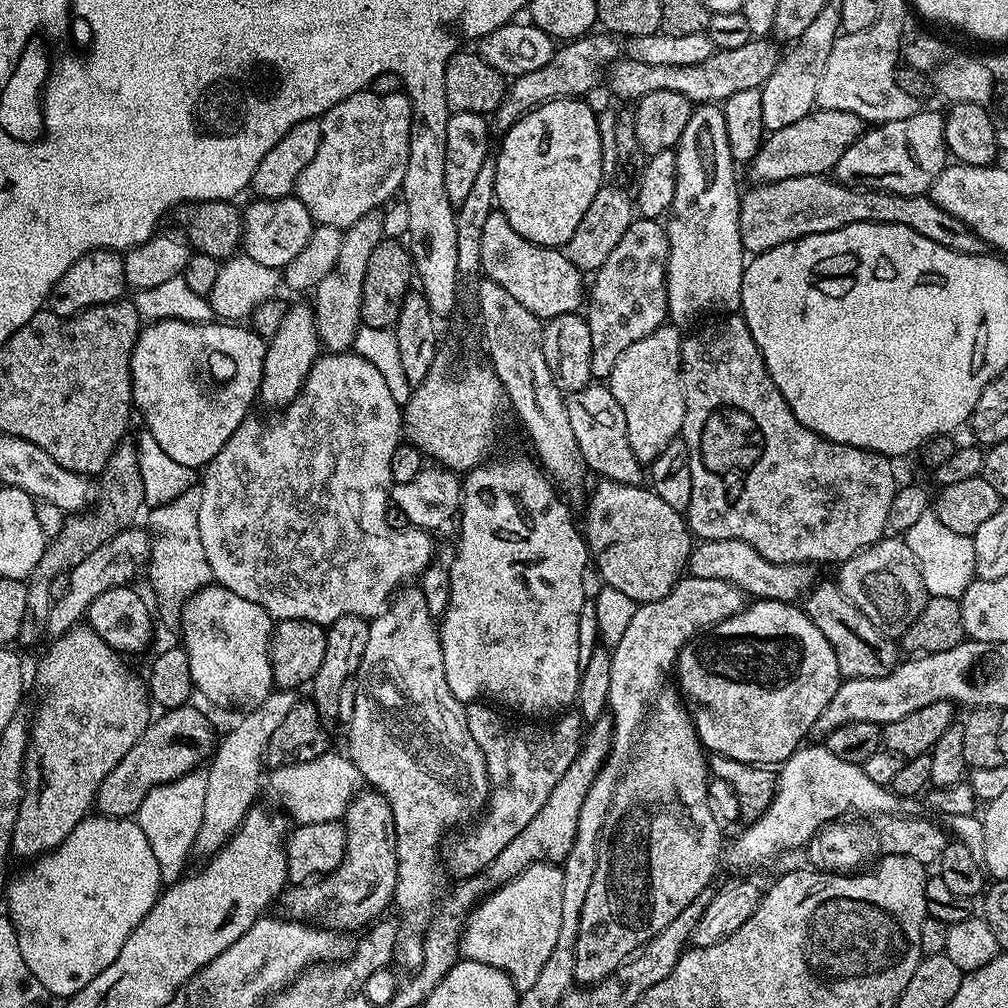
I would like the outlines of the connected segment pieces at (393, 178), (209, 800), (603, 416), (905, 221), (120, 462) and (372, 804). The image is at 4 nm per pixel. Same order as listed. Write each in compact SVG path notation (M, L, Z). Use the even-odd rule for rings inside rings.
M371 90L356 92L325 112L320 125L322 142L318 142L318 154L314 154L314 158L310 158L310 166L302 170L294 195L310 210L316 224L343 230L354 226L362 214L370 214L387 205L395 197L392 195L401 191L410 146L412 104L403 91L394 94L378 94Z
M274 690L257 708L249 708L244 716L225 736L219 737L211 753L212 765L206 768L206 803L202 809L202 826L198 828L198 838L194 838L193 853L207 858L222 848L232 833L239 828L250 805L257 800L256 791L262 788L260 771L266 768L266 753L274 730L282 726L286 714L298 702L298 696L292 690Z
M593 382L588 387L571 393L566 400L570 414L570 426L574 429L574 438L578 438L578 450L582 450L584 461L597 477L613 480L619 484L640 484L642 465L634 452L630 450L630 438L626 434L626 414L622 414L622 406L614 398L614 394L607 386L600 382Z
M827 175L782 178L769 184L753 183L751 187L740 197L740 243L748 254L765 252L774 246L782 246L782 242L800 240L803 236L838 230L858 222L910 226L910 230L930 238L930 242L938 242L938 246L971 256L981 255L986 248L984 241L966 226L966 222L954 218L954 214L946 214L946 210L934 203L928 194L911 196L879 192L877 188L863 189L839 183Z
M121 442L116 447L110 462L106 462L106 466L100 472L98 483L100 483L100 505L96 504L91 510L69 515L62 530L58 530L58 534L45 543L42 558L38 558L38 566L34 566L34 570L27 578L26 618L22 618L19 647L32 648L40 639L45 639L56 579L65 575L74 566L78 566L78 562L82 562L86 554L94 554L98 546L110 542L110 538L137 523L136 515L139 514L140 508L145 507L145 503L135 443Z
M361 790L352 797L342 817L342 855L340 865L315 882L292 886L283 893L289 917L322 928L348 930L359 924L368 926L393 903L398 882L396 827L390 802L375 790Z

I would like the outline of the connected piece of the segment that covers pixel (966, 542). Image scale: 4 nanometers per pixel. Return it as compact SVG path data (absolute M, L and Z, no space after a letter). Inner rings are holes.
M929 510L922 514L922 518L918 518L914 526L910 526L906 539L910 554L914 554L916 565L920 567L929 597L959 598L964 595L969 584L977 579L972 537L956 534L944 526L935 511Z

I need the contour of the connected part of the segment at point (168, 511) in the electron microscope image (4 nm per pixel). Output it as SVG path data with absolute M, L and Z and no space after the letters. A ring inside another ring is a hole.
M195 484L173 501L160 504L149 509L147 513L147 531L152 537L152 551L146 566L148 582L154 594L154 606L157 619L168 630L175 631L180 623L180 616L184 611L184 602L196 592L207 587L212 579L213 571L203 549L202 536L199 533L198 517L202 507L202 488Z

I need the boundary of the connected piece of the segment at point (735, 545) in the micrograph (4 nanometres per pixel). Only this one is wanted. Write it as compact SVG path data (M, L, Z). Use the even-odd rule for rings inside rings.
M700 540L688 556L687 571L698 578L718 578L722 582L730 582L756 600L792 602L803 597L813 587L812 568L813 565L808 562L801 564L770 562L762 558L762 554L754 550L754 546L741 540Z

